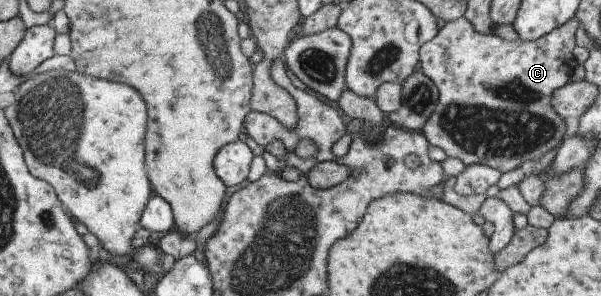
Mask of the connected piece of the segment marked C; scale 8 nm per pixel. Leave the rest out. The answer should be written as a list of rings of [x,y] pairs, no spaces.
[[[572,17],[563,25],[552,30],[550,33],[543,35],[540,39],[535,41],[521,41],[521,39],[514,41],[505,41],[492,33],[482,35],[480,32],[475,31],[475,27],[469,23],[467,19],[461,18],[449,21],[437,31],[437,34],[426,43],[423,43],[418,50],[418,65],[419,69],[425,77],[429,79],[437,89],[438,99],[434,106],[434,112],[425,121],[423,128],[421,129],[422,135],[427,139],[430,146],[435,146],[441,149],[446,157],[458,159],[465,165],[487,165],[491,169],[497,169],[501,174],[507,171],[516,170],[523,162],[529,161],[533,158],[541,158],[548,151],[555,149],[557,144],[563,143],[566,136],[566,124],[564,120],[553,111],[553,107],[549,105],[549,97],[551,97],[553,91],[565,86],[570,82],[572,72],[576,67],[576,61],[573,57],[572,49],[576,45],[574,43],[574,34],[577,28],[579,28],[579,22]]]

